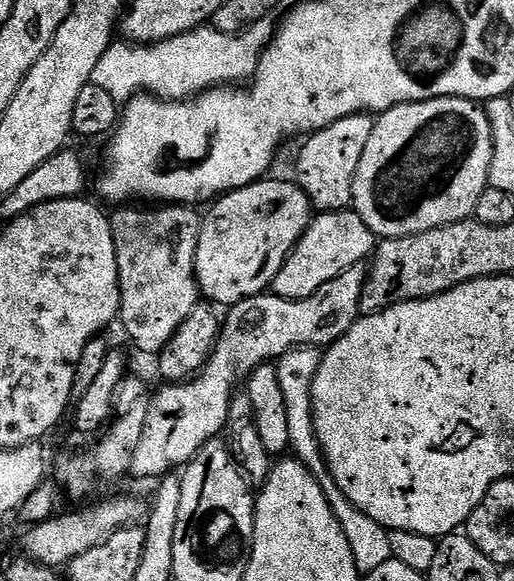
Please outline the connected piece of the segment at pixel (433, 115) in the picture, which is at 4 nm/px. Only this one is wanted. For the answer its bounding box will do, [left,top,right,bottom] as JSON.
[351,96,494,240]

